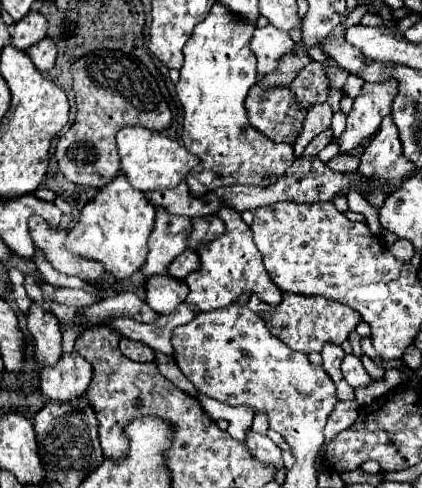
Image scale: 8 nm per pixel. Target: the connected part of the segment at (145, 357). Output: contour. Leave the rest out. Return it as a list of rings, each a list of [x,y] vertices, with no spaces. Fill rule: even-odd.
[[[121,337],[119,341],[119,349],[125,357],[133,359],[133,361],[153,361],[153,349],[149,349],[147,345],[141,345],[137,341],[129,341],[127,337]]]

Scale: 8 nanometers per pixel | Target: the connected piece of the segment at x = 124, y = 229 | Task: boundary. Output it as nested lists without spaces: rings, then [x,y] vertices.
[[[119,173],[109,185],[99,189],[91,201],[85,203],[79,213],[79,221],[67,233],[65,245],[79,257],[101,261],[111,275],[123,279],[143,265],[145,253],[149,253],[147,241],[153,229],[153,221],[155,205],[147,199],[145,193],[135,191],[133,185],[129,185],[125,173]]]

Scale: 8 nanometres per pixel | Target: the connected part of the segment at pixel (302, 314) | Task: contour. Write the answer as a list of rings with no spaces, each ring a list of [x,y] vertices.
[[[283,293],[281,305],[277,309],[265,305],[259,297],[251,297],[247,307],[261,315],[261,319],[267,323],[273,335],[277,335],[283,343],[287,343],[291,349],[301,353],[321,351],[325,341],[343,343],[347,335],[355,329],[355,325],[361,321],[361,315],[355,309],[349,309],[349,305],[341,305],[339,301],[321,297],[321,295],[299,295],[299,293]]]

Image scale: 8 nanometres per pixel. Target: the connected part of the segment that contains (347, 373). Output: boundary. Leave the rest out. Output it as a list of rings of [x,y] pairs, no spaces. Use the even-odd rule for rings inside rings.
[[[345,355],[343,363],[341,363],[341,371],[343,371],[345,381],[347,381],[353,389],[371,383],[371,377],[369,377],[369,373],[365,371],[365,367],[363,367],[363,363],[361,363],[361,359],[359,359],[357,355]]]

